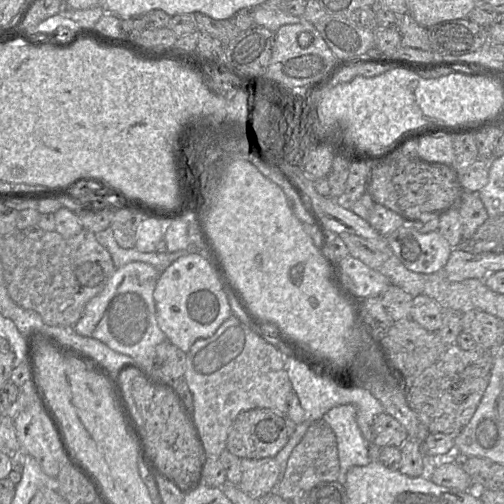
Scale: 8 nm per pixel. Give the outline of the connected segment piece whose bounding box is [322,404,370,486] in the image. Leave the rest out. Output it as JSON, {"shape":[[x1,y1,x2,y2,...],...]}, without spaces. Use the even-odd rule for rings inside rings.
{"shape":[[353,405,333,407,322,419,330,426,336,437,339,458,337,481,344,486,346,473,351,467,366,466,370,463,368,442,357,425,356,408]]}

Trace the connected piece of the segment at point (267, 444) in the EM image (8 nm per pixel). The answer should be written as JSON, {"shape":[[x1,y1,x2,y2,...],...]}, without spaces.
{"shape":[[254,408,240,412,234,420,227,436,226,450,240,459,274,458,287,444,296,424,287,416,279,416,269,409]]}

